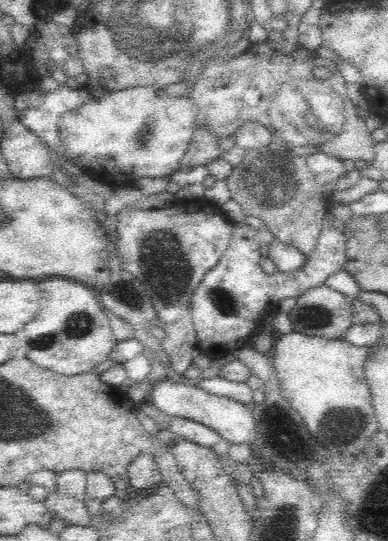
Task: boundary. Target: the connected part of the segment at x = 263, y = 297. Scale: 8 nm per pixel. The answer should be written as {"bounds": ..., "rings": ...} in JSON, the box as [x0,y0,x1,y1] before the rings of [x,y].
{"bounds":[189,213,347,359],"rings":[[[326,213],[313,252],[306,256],[299,268],[291,272],[275,270],[272,274],[263,272],[259,266],[261,253],[254,228],[245,222],[233,225],[233,235],[219,262],[205,273],[190,300],[189,310],[201,352],[215,359],[214,356],[223,357],[226,353],[238,351],[243,345],[251,344],[249,335],[263,310],[275,302],[301,296],[310,288],[323,285],[330,274],[344,268],[347,237],[333,226],[332,220],[331,215]]]}

